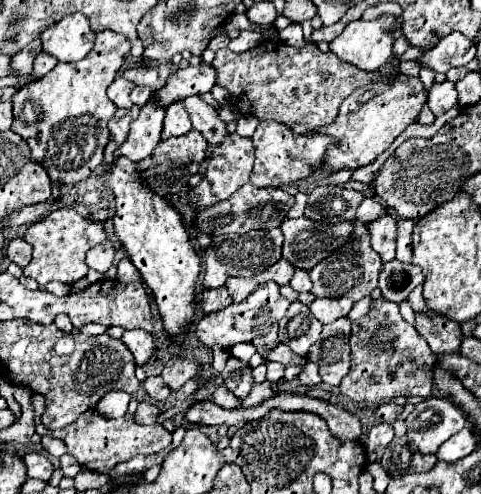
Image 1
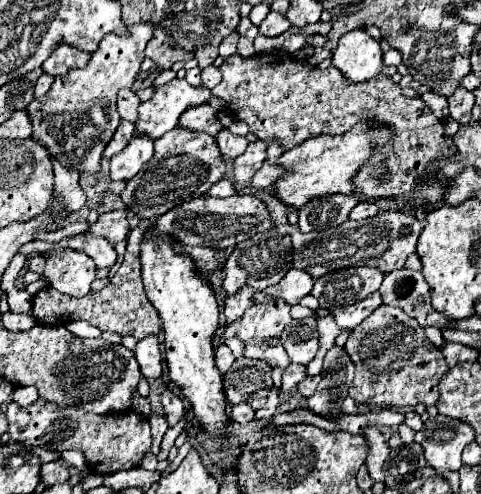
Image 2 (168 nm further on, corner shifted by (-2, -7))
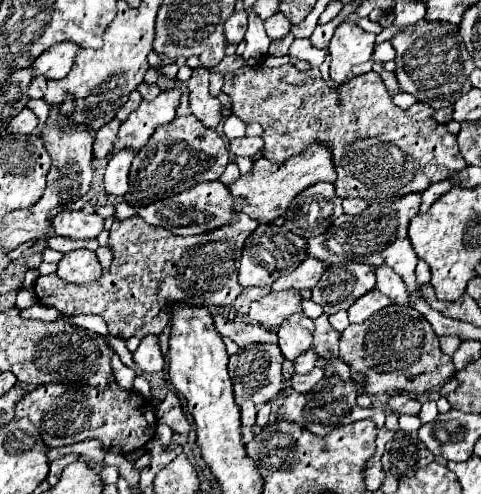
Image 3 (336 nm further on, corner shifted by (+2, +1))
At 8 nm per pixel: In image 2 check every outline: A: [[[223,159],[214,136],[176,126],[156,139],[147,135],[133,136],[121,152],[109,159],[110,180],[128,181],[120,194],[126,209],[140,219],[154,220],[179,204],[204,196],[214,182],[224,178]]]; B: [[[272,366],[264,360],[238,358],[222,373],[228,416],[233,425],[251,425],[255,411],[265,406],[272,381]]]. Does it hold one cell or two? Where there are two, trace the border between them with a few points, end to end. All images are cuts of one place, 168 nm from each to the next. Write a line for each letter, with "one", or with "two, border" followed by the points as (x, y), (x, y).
A: two, border (155, 139), (153, 142), (153, 155), (141, 169), (127, 180)
B: two, border (227, 404), (245, 402), (254, 411)

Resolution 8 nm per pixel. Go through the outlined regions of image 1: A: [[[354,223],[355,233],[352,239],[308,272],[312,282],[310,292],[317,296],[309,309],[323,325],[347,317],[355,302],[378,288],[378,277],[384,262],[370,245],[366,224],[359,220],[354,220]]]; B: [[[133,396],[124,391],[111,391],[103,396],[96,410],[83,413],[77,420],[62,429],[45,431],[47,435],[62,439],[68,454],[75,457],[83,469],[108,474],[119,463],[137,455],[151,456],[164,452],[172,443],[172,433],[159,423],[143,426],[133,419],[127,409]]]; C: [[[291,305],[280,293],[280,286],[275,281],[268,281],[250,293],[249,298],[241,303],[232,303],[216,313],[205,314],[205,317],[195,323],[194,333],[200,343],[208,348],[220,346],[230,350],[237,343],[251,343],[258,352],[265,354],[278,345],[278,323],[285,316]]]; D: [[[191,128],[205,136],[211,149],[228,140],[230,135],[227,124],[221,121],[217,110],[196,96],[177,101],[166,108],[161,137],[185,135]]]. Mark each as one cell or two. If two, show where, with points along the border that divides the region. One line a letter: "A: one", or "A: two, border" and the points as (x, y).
A: two, border (317, 297), (348, 296), (354, 302)
B: two, border (95, 410), (108, 418), (116, 418), (127, 413)
C: one
D: two, border (183, 101), (188, 114), (192, 127)

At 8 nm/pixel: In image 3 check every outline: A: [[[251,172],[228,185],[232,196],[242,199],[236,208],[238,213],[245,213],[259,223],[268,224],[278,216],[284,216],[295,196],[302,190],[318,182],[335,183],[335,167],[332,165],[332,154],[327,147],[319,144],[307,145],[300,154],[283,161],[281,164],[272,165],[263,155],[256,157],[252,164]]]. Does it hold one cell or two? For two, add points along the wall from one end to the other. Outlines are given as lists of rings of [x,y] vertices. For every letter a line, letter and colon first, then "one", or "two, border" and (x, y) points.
A: one

